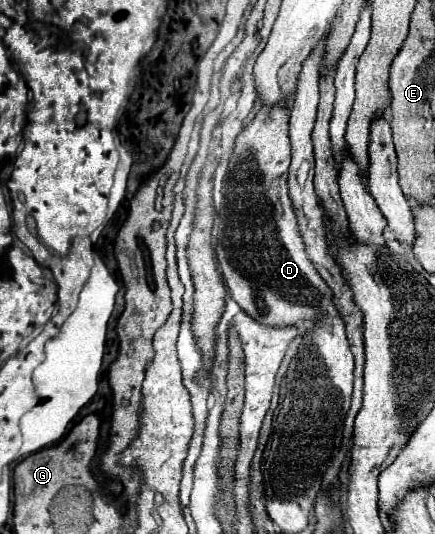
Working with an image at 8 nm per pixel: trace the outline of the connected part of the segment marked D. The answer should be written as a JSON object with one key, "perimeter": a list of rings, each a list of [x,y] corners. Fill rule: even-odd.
{"perimeter":[[[280,102],[280,104],[272,104],[272,106],[260,106],[254,114],[254,118],[250,120],[250,124],[238,134],[236,138],[236,146],[234,146],[234,152],[230,156],[230,164],[228,164],[228,172],[224,176],[224,188],[222,188],[222,194],[224,194],[224,214],[226,214],[226,220],[222,222],[222,232],[220,232],[220,240],[218,240],[218,246],[216,246],[216,254],[218,254],[218,262],[220,262],[220,268],[222,268],[222,276],[226,280],[226,286],[230,288],[230,294],[232,298],[238,302],[238,306],[252,318],[256,320],[258,324],[262,326],[294,326],[298,322],[304,322],[304,320],[316,320],[320,316],[324,316],[328,312],[328,308],[332,306],[332,290],[330,286],[324,282],[322,276],[318,276],[318,270],[314,268],[314,264],[310,262],[308,254],[306,254],[306,248],[304,248],[304,240],[298,232],[298,220],[296,220],[296,214],[294,214],[294,208],[292,208],[292,200],[290,200],[290,194],[288,194],[288,168],[290,168],[290,138],[288,138],[288,120],[290,120],[290,108],[286,106],[286,102]]]}

